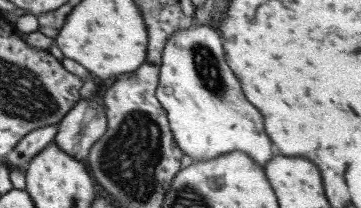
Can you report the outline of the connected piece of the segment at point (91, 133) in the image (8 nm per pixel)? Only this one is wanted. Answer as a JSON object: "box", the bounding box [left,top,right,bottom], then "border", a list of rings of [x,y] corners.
{"box":[53,99,106,161],"border":[[[81,99],[59,120],[53,142],[68,156],[81,161],[106,131],[106,112],[91,99]]]}

